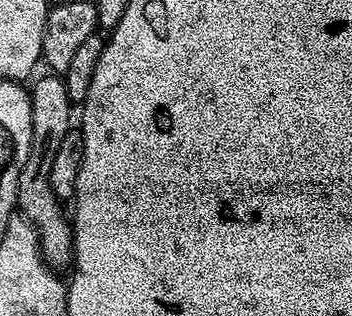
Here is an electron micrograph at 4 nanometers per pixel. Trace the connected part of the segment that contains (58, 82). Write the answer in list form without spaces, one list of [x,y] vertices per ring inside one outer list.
[[[48,75],[49,77],[41,77],[34,85],[31,85],[29,98],[31,99],[31,151],[27,163],[23,167],[23,171],[19,175],[19,187],[17,188],[17,199],[19,202],[20,212],[26,219],[31,222],[37,232],[37,238],[41,244],[41,256],[45,258],[50,266],[69,265],[73,259],[73,226],[70,218],[61,210],[62,202],[53,194],[53,188],[49,182],[49,161],[55,155],[55,151],[59,151],[59,146],[63,144],[63,139],[67,139],[67,135],[71,132],[75,125],[75,113],[73,117],[74,102],[69,99],[69,92],[65,86],[64,80],[57,75]]]

